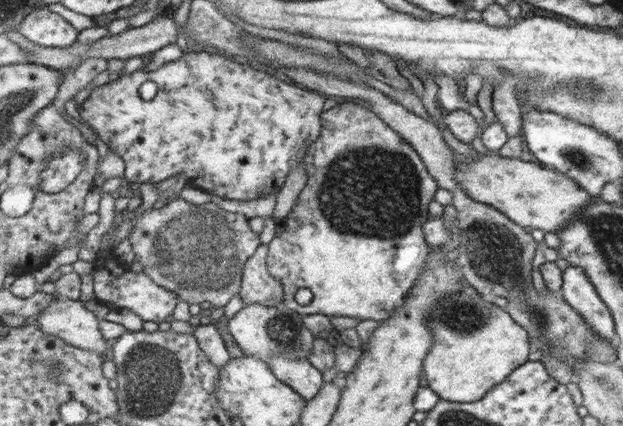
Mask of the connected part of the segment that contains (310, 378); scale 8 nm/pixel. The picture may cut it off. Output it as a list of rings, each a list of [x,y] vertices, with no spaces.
[[[270,356],[266,362],[277,378],[300,393],[306,401],[318,393],[323,383],[322,373],[317,371],[307,358]]]

